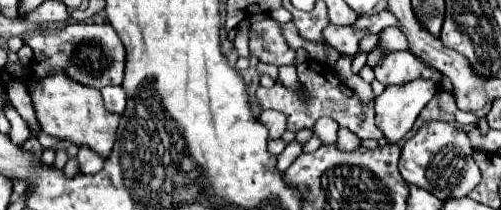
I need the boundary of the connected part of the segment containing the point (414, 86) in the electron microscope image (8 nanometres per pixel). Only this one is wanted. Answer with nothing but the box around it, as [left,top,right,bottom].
[375,79,439,143]

